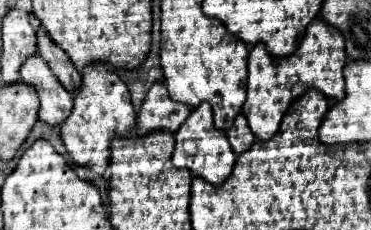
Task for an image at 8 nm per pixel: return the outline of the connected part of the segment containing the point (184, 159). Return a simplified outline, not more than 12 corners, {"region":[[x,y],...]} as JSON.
{"region":[[209,103],[175,133],[175,167],[221,185],[237,155]]}

